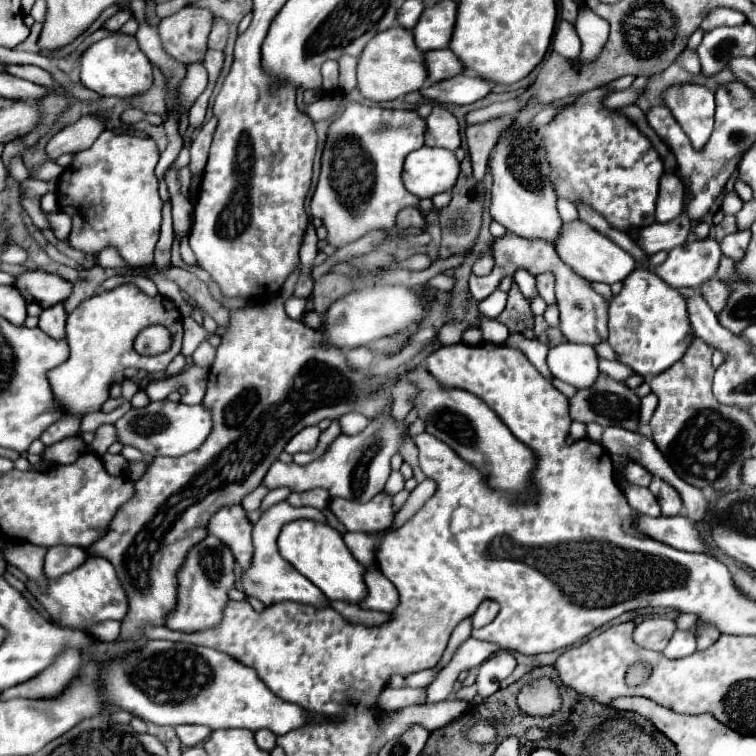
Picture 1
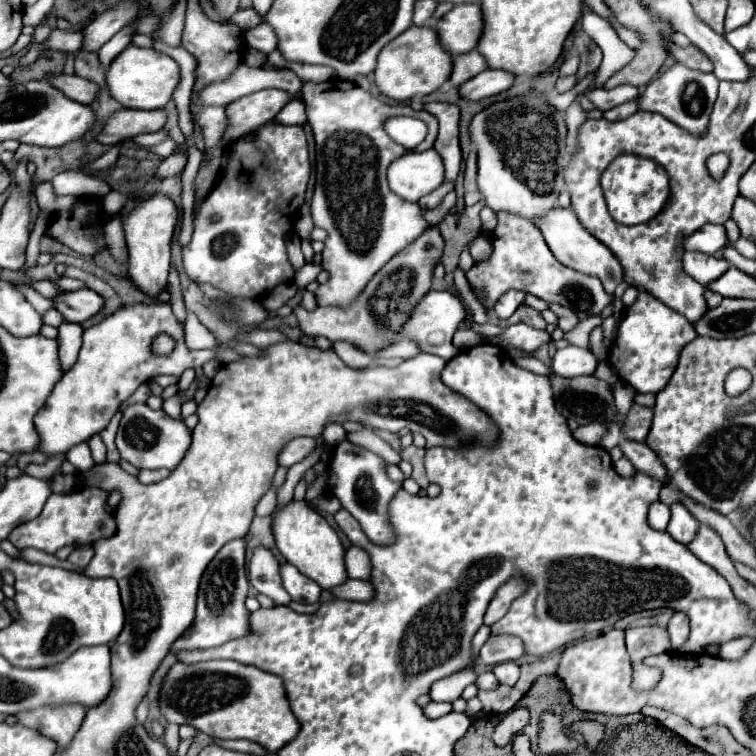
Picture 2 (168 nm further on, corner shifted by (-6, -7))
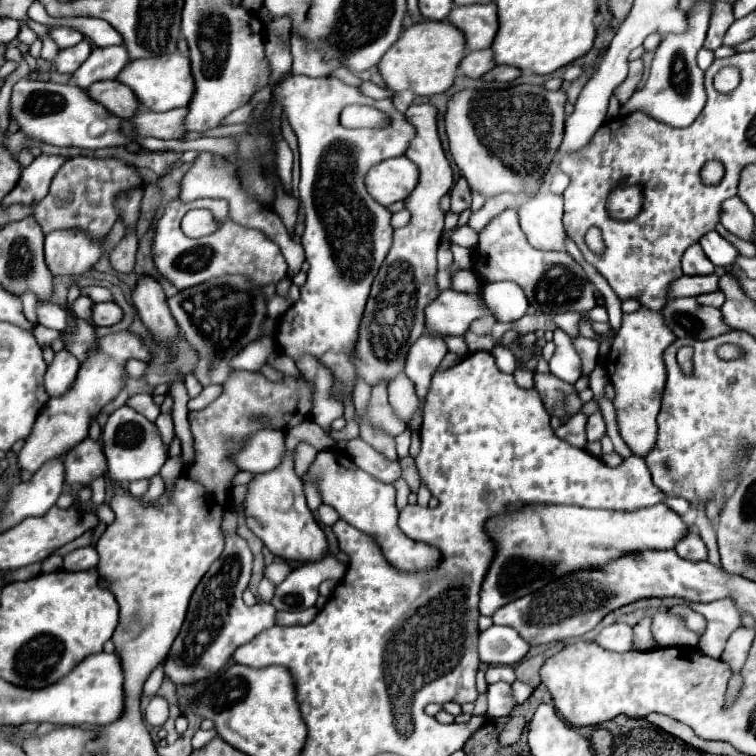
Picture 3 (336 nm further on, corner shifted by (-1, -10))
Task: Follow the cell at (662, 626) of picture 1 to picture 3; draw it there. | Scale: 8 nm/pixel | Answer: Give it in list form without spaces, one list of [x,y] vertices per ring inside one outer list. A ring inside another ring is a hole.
[[[613,623],[595,637],[595,643],[607,651],[633,651],[633,631],[627,623]]]

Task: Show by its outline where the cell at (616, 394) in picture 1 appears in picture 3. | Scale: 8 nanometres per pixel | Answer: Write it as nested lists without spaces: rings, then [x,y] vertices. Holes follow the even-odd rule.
[[[535,373],[533,381],[549,415],[563,417],[567,413],[575,415],[581,411],[583,403],[571,383],[565,383],[551,373]]]

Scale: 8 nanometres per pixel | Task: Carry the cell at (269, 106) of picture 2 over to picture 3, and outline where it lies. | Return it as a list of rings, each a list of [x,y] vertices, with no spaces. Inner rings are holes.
[[[293,75],[275,89],[289,123],[299,141],[301,181],[299,199],[305,213],[305,233],[301,245],[307,255],[309,273],[301,287],[301,297],[277,321],[277,349],[297,361],[303,355],[315,357],[333,375],[331,397],[345,401],[353,393],[359,379],[353,363],[353,349],[359,337],[359,323],[373,279],[391,249],[393,227],[391,213],[367,195],[363,177],[369,167],[383,159],[405,153],[415,129],[405,121],[403,113],[393,107],[391,99],[375,101],[337,77],[305,77]],[[357,103],[379,109],[389,117],[389,125],[381,129],[347,129],[339,123],[343,107]],[[339,383],[345,383],[337,389]]]

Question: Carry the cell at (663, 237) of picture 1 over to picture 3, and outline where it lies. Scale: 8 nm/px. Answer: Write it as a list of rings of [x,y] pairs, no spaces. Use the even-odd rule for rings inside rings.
[[[711,231],[707,235],[701,237],[701,247],[705,251],[705,255],[719,267],[729,267],[735,263],[735,259],[739,257],[739,251],[735,249],[733,243],[729,243],[727,239],[723,239],[717,231]]]

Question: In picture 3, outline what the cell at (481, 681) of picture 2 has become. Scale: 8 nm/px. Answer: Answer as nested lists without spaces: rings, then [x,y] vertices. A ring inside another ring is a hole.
[[[493,683],[493,685],[489,685],[487,697],[489,697],[487,715],[493,717],[493,719],[495,717],[507,717],[507,715],[511,715],[513,707],[517,705],[515,699],[513,699],[509,683]]]

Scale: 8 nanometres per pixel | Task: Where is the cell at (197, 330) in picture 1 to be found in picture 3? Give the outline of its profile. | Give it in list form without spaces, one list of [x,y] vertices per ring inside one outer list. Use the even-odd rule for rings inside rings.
[[[160,413],[155,424],[159,429],[159,433],[166,448],[168,449],[173,437],[175,436],[172,415],[170,413]]]

